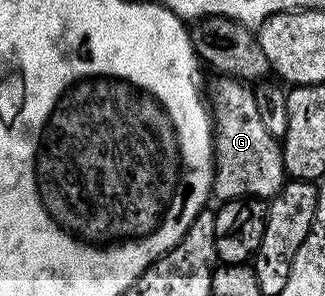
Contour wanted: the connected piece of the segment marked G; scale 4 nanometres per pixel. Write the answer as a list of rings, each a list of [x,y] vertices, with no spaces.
[[[223,74],[215,77],[210,96],[210,115],[214,125],[214,175],[212,196],[217,201],[245,198],[271,198],[286,183],[286,156],[280,153],[282,144],[266,130],[258,115],[255,94],[243,80],[233,80]]]

